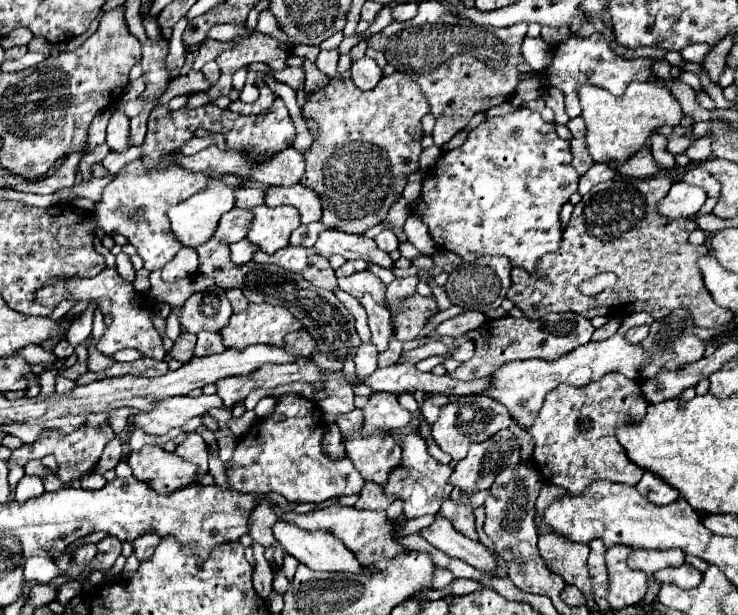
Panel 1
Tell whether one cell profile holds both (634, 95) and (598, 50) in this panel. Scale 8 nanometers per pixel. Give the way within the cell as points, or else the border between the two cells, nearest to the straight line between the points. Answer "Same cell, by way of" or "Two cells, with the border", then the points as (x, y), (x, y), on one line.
Two cells, with the border (590, 84), (604, 88), (613, 96), (619, 97), (624, 94), (624, 91), (631, 82), (644, 82), (649, 79)

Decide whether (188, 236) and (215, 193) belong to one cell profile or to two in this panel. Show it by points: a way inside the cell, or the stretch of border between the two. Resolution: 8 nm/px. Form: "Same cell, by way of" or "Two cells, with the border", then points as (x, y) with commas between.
Same cell, by way of (199, 215)

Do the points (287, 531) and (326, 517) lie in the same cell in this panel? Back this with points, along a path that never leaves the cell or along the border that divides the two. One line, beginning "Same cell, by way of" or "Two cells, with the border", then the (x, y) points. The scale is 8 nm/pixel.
Two cells, with the border (280, 519), (294, 522), (305, 530), (331, 531), (331, 534), (339, 538), (355, 554), (362, 565)

